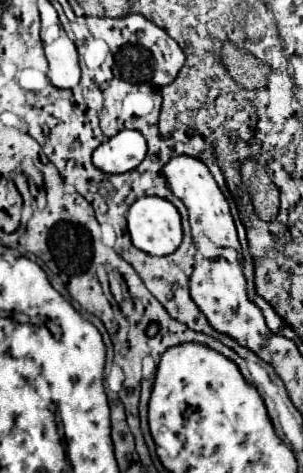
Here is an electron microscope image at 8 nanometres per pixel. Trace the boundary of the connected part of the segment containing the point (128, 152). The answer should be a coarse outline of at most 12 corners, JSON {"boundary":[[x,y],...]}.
{"boundary":[[121,131],[93,151],[93,165],[127,173],[145,159],[139,131]]}

